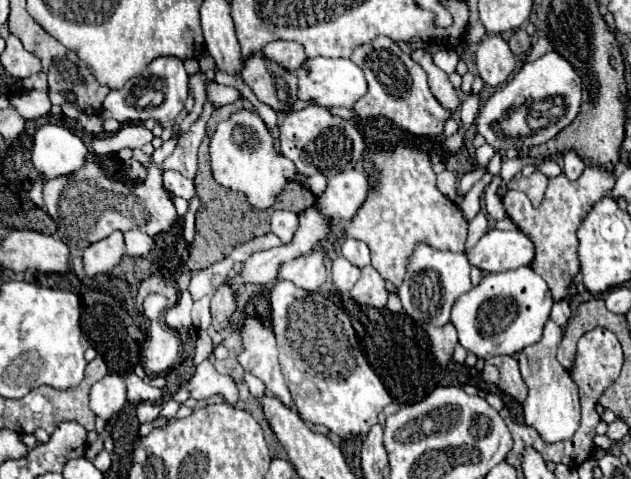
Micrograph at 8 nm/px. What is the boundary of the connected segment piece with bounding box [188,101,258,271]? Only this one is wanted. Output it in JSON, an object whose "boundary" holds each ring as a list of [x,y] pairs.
{"boundary":[[[248,101],[244,103],[232,103],[232,105],[224,105],[218,107],[216,113],[212,113],[212,117],[208,119],[208,133],[198,149],[198,173],[194,177],[194,185],[196,185],[196,193],[200,197],[200,209],[196,213],[196,237],[190,249],[190,269],[192,271],[200,271],[206,269],[210,265],[214,265],[216,261],[226,259],[234,247],[250,241],[256,237],[256,225],[258,225],[258,211],[254,207],[250,207],[244,199],[242,193],[234,193],[230,189],[220,187],[214,179],[212,179],[212,171],[210,171],[210,163],[208,163],[208,141],[216,129],[216,123],[222,119],[228,119],[234,111],[238,111],[240,107],[252,107]]]}

